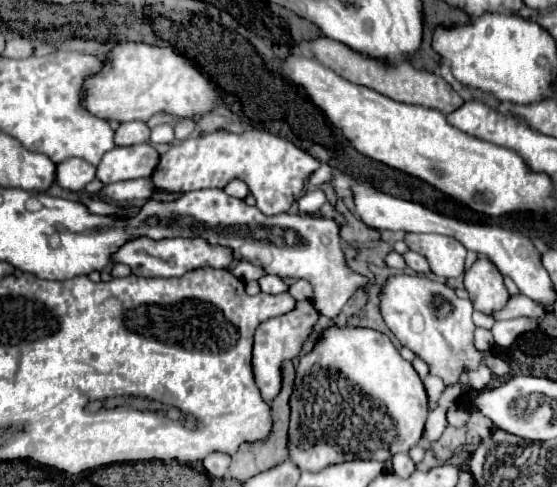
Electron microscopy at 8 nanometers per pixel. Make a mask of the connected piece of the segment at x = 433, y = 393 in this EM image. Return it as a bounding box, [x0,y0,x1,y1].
[424,375,446,411]

